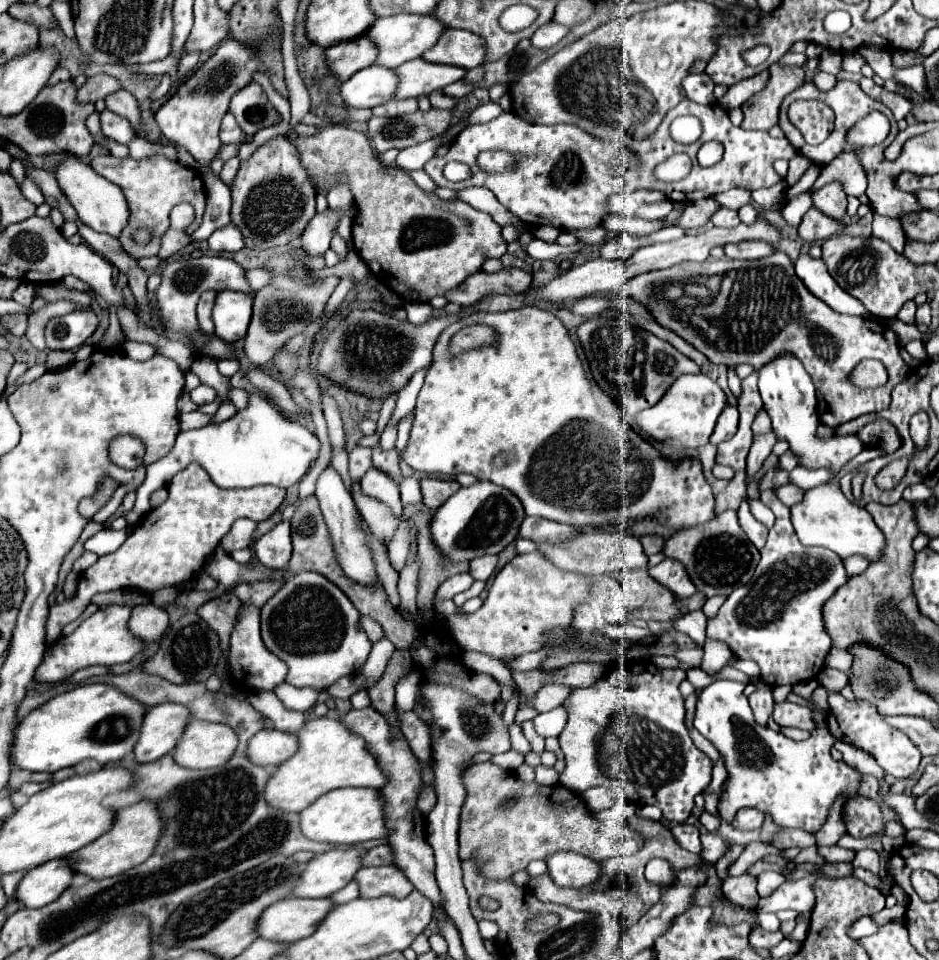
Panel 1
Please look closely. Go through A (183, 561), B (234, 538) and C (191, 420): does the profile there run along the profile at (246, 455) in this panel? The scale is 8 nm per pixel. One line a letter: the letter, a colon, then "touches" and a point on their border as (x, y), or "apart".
A: touches (219, 486)
B: apart
C: touches (195, 428)

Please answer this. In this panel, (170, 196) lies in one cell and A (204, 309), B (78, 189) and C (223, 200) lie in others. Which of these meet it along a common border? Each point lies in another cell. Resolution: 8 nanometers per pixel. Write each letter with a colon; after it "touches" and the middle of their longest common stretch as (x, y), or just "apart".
A: apart
B: touches (120, 190)
C: touches (205, 202)

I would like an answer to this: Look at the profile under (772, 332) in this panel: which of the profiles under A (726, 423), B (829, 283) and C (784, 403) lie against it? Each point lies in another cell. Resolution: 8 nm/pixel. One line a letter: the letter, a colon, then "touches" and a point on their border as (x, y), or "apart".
A: touches (735, 432)
B: touches (822, 300)
C: touches (805, 371)

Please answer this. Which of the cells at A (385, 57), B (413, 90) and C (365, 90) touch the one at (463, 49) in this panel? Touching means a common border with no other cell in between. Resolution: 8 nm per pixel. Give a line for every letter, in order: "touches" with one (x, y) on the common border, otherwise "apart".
A: touches (434, 43)
B: touches (443, 64)
C: apart

